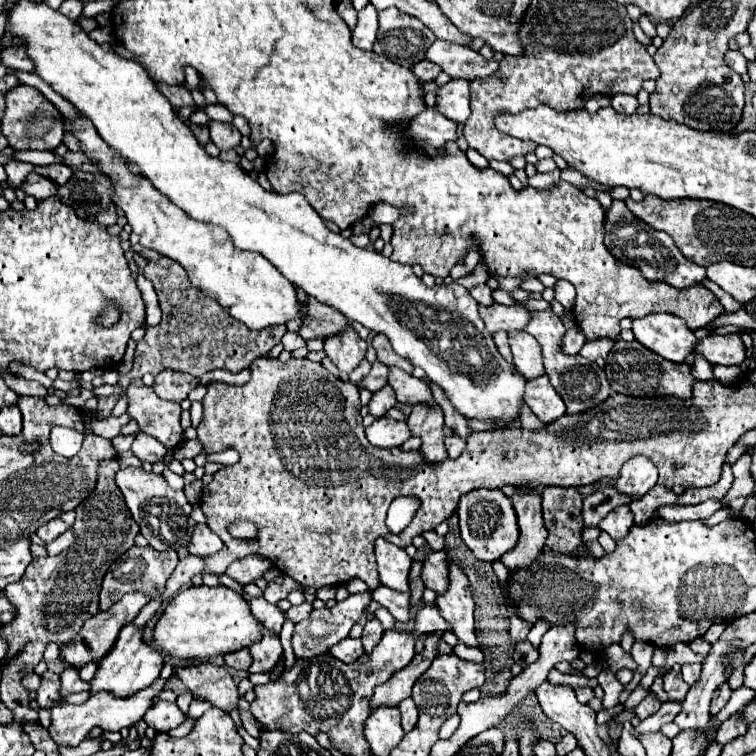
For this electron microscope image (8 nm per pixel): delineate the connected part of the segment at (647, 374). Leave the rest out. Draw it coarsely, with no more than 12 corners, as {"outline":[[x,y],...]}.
{"outline":[[618,340],[604,370],[626,396],[688,400],[688,364]]}

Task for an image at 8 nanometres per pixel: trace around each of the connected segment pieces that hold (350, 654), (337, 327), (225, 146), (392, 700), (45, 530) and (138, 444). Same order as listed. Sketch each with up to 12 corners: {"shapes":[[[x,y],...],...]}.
{"shapes":[[[344,638],[328,654],[350,664],[364,654],[360,638]],[[306,300],[308,318],[300,336],[328,338],[348,326],[346,316],[314,300]],[[210,122],[210,138],[220,150],[240,144],[232,124]],[[440,636],[424,638],[424,650],[374,690],[370,712],[398,706],[430,668]],[[60,518],[50,520],[38,530],[38,536],[48,544],[70,530]],[[136,432],[130,450],[142,462],[162,460],[164,448],[156,438]]]}

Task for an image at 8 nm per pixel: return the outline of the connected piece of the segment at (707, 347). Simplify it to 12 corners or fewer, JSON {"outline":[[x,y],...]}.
{"outline":[[712,334],[694,344],[694,354],[712,366],[746,358],[736,334]]}

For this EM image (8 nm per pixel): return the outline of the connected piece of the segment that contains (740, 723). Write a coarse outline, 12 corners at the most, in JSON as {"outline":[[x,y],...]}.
{"outline":[[732,716],[720,726],[716,734],[718,744],[746,734],[746,720]]}

